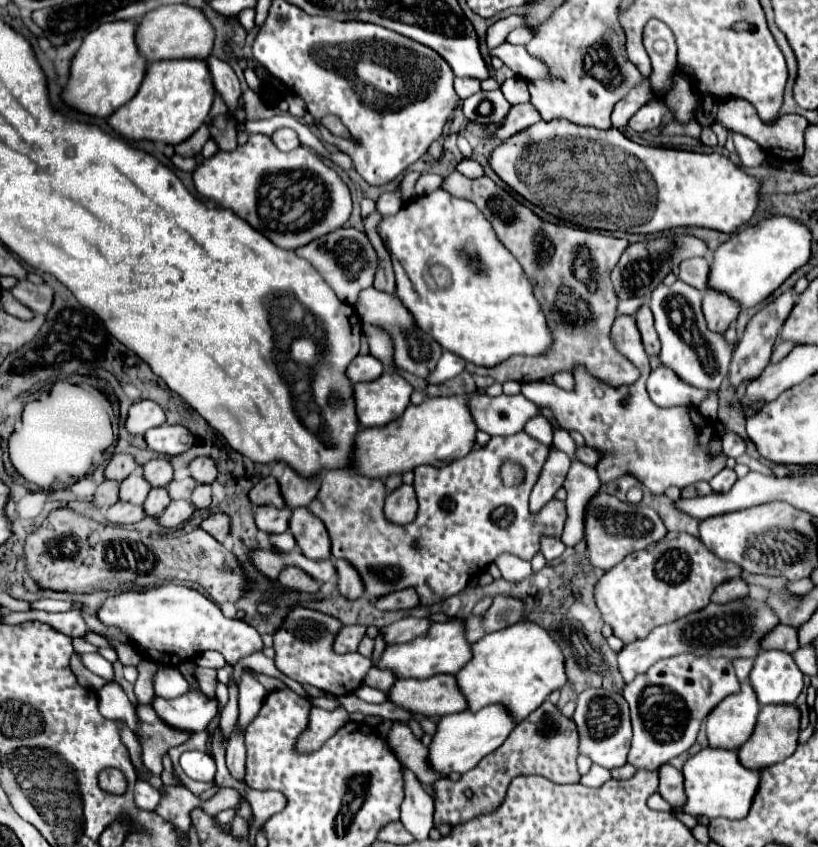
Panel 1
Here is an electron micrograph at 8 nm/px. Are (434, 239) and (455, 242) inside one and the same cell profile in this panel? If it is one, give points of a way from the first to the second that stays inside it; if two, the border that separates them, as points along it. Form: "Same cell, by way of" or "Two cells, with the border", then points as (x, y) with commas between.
Same cell, by way of (445, 233)

